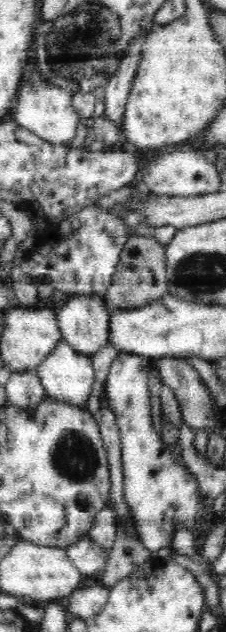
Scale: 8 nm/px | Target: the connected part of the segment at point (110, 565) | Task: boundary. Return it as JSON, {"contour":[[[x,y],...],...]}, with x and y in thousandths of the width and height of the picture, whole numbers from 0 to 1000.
{"contour":[[[513,818],[518,840],[496,867],[478,873],[478,886],[447,907],[447,919],[491,935],[535,916],[580,911],[588,903],[628,897],[659,883],[673,881],[668,872],[650,869],[624,854],[562,845],[544,832],[522,831]]]}

